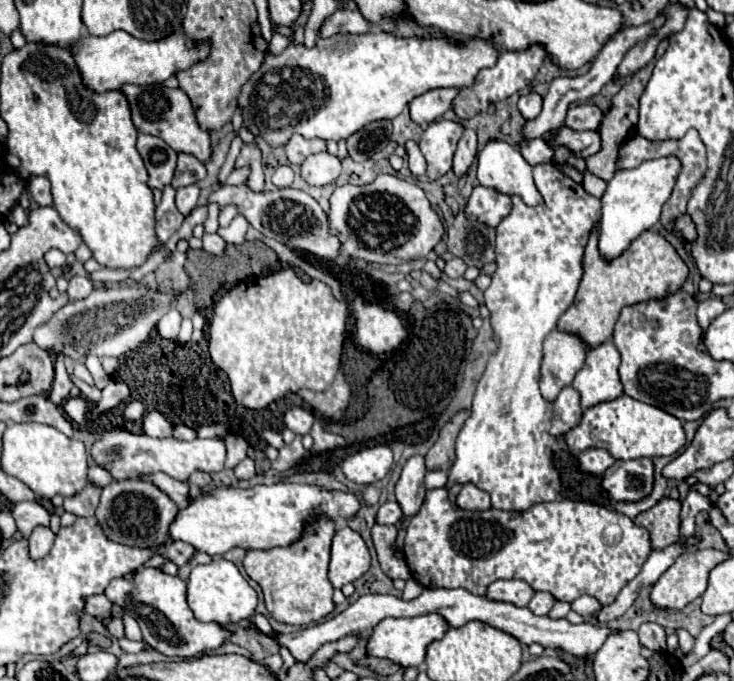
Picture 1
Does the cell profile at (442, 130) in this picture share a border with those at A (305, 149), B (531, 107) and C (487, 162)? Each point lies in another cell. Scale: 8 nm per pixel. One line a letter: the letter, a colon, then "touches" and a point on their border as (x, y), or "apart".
A: apart
B: apart
C: apart

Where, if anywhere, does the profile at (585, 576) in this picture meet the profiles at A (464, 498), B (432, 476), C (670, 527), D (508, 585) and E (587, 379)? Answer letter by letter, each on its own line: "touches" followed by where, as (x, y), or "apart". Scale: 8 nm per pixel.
A: touches (470, 509)
B: touches (435, 488)
C: touches (647, 530)
D: touches (510, 578)
E: apart

